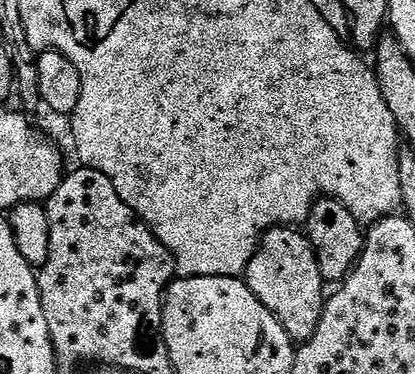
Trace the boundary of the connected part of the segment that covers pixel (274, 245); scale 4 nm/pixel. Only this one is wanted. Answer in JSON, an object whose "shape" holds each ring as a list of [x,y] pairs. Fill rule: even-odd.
{"shape":[[[275,226],[268,230],[261,237],[261,244],[255,256],[251,256],[243,275],[253,295],[277,317],[297,344],[315,336],[327,297],[327,283],[319,272],[317,252],[308,237],[299,231],[291,226]]]}

